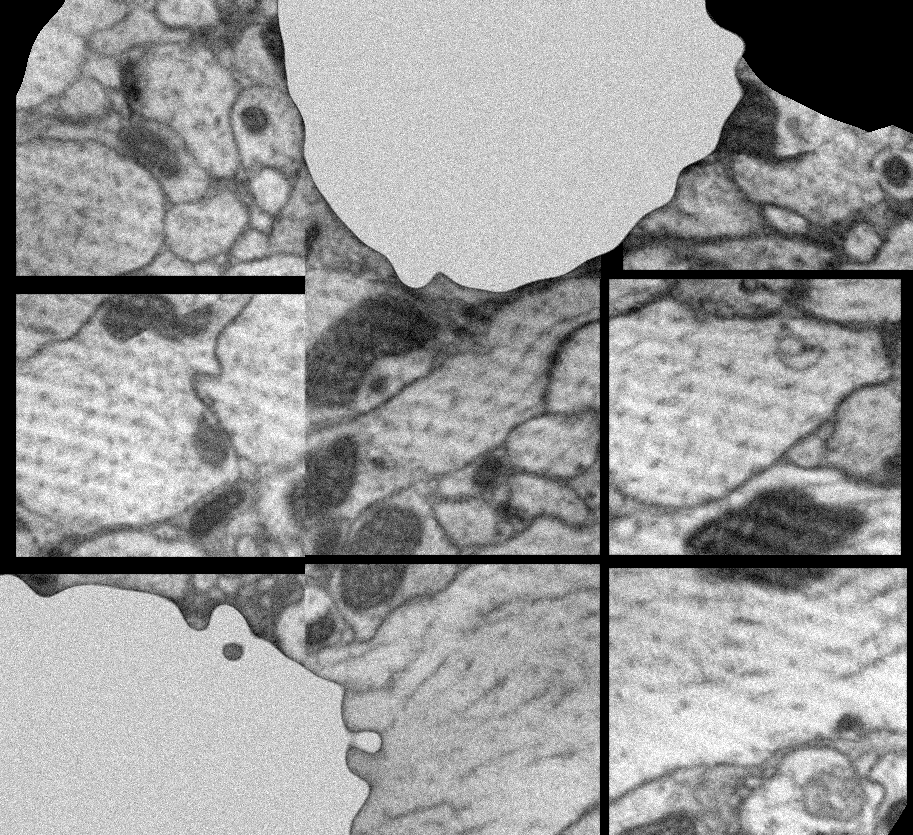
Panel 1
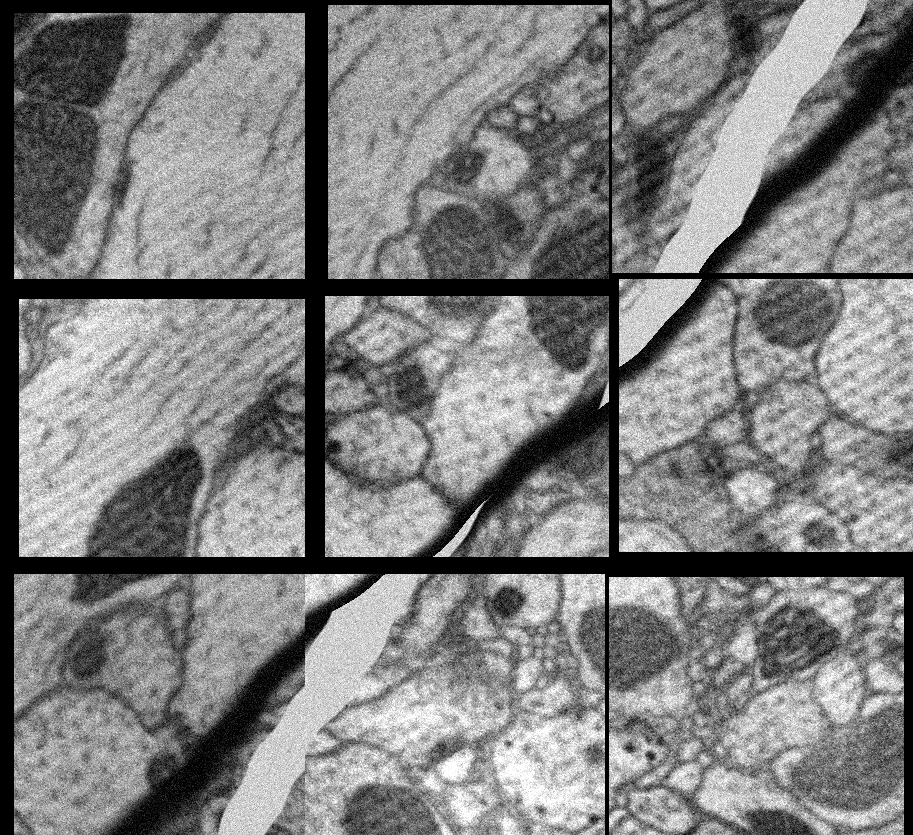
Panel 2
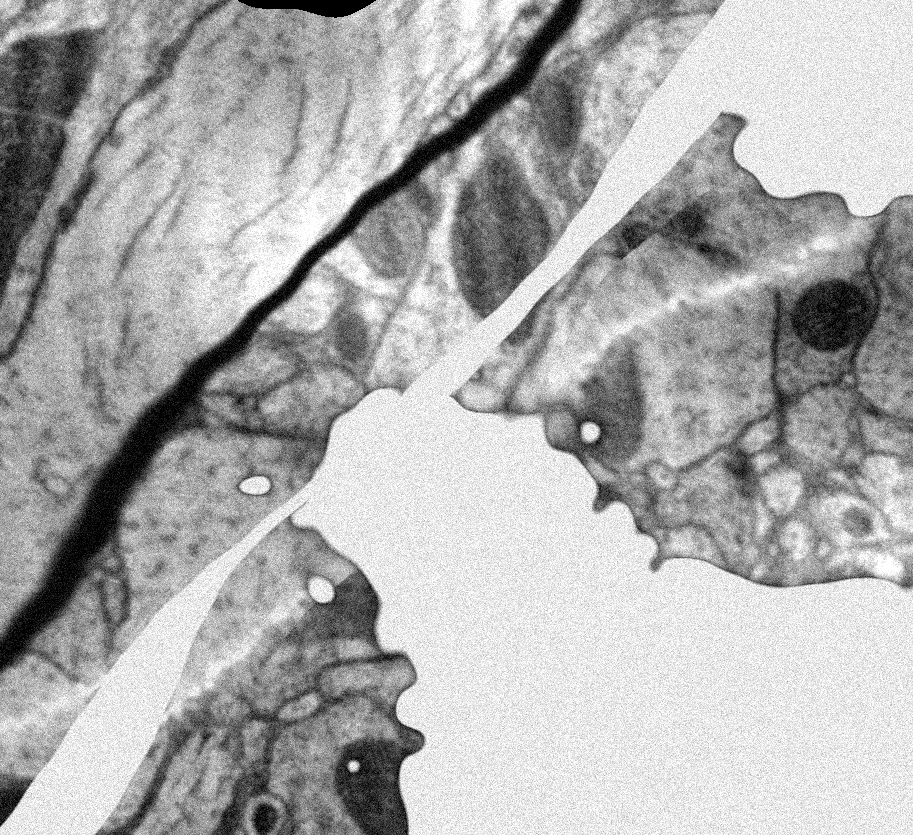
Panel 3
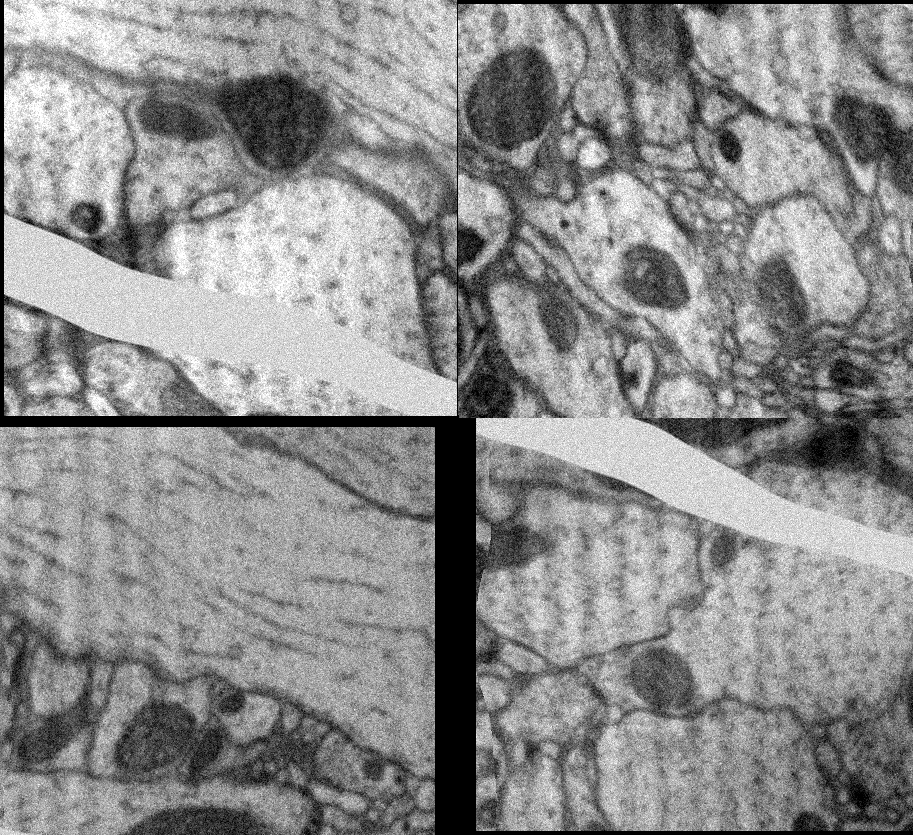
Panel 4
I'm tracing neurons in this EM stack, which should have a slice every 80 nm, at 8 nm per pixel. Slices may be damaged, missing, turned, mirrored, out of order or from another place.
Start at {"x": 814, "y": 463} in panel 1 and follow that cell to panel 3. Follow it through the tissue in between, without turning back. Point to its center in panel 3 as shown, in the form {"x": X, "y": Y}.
{"x": 113, "y": 589}

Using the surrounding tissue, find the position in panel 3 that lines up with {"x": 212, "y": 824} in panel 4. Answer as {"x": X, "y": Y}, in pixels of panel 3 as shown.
{"x": 476, "y": 194}

